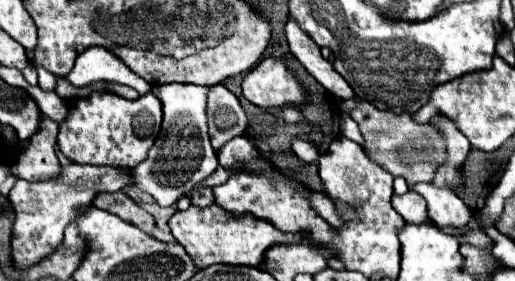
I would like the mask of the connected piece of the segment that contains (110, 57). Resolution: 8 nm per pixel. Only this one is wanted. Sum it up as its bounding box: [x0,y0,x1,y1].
[67,46,151,96]

